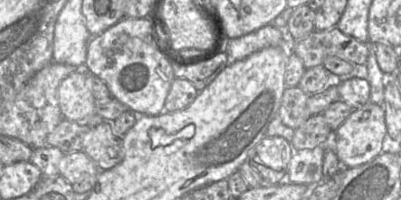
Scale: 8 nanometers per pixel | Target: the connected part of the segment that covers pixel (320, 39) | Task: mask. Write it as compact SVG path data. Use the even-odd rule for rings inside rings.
M337 27L323 31L314 30L301 40L292 40L292 52L303 61L306 69L322 66L326 57L335 56L351 62L354 66L365 65L369 56L369 45L360 42L356 38L344 34Z

